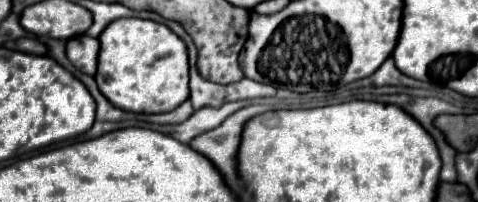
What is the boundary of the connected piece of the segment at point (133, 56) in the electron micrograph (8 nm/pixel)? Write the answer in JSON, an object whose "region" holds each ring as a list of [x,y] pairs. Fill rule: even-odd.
{"region":[[[117,19],[99,35],[95,81],[99,91],[133,113],[167,113],[189,99],[189,61],[185,43],[163,23],[149,19]]]}

